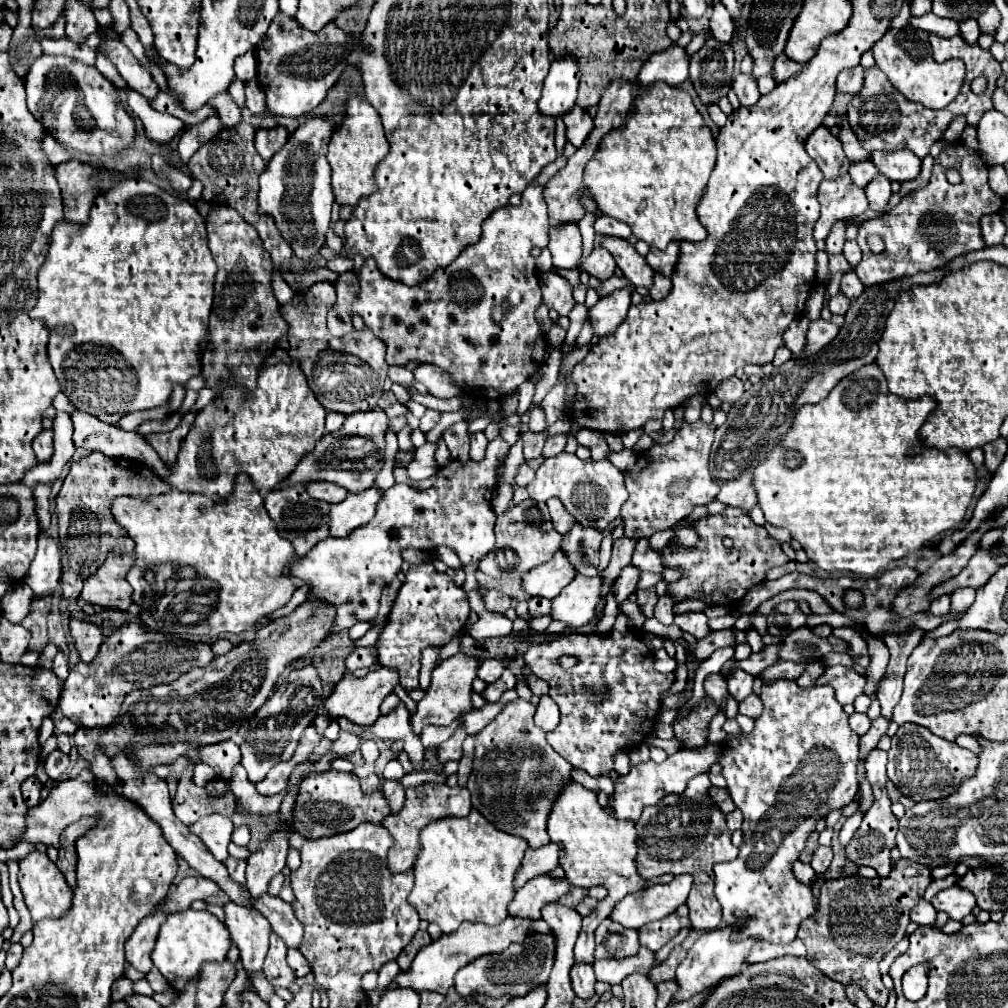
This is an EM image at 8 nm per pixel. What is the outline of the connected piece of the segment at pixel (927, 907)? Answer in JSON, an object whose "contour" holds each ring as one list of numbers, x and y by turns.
{"contour":[[921,899,921,901,911,909,911,913,909,913,909,917,911,917,913,923,917,923,917,925,929,925,929,927,935,925,935,915,937,915,937,911,935,911,933,905,931,905,929,901,925,901,925,899]]}

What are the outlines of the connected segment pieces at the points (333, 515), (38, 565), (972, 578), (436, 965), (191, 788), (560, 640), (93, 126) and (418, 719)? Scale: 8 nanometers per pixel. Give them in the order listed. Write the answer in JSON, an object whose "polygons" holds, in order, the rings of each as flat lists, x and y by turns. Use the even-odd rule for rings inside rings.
{"polygons":[[[371,487,365,493,349,493,341,505,331,505,329,509,329,535,347,537,357,527,369,523,375,515,375,503,381,499,381,493]],[[41,533,37,539,37,553,31,561,31,569,25,581,31,585,35,595,57,589,61,577,61,551,57,541,49,533]],[[977,549,977,553,971,557,969,565,955,577,939,583,937,587,931,589,929,593,929,601,939,599,941,595,951,595,955,589,961,587,973,587,979,589,981,585,987,583,987,579,999,569,999,565,995,563,993,557,993,549]],[[507,917,503,923,489,927,483,923,461,923,461,927,453,933,443,933,437,941,421,949,413,965,407,971,399,971,399,975,393,979,397,987,407,987,413,991,435,991,435,993,447,993,453,987,453,977,455,973,469,965,469,961,485,955,485,953,501,953,501,949,509,947,513,941,523,941,527,937,531,921,529,919,519,919,519,917]],[[185,769,179,777,179,787,173,799,173,811,179,821,185,825,193,825,197,819,205,815,233,815,233,805,235,797,233,795,223,795,223,797,211,797,203,793,201,787,193,783,193,769]],[[619,613,613,629,615,631,605,639,593,633,591,635,581,635,581,633,559,635,545,643,533,643,529,651,525,653,527,667,531,667,531,671,539,679,545,679,549,683,549,695,561,711,561,721,551,733,547,733,547,743,561,757,565,757,575,769,583,769,591,777,609,775,609,771,613,769,613,755,617,751,631,749,633,745,641,743,651,733,655,715,661,707,659,695,673,685,671,673,663,675,653,669,653,657,649,649,639,639,639,633,627,625,627,617,623,613],[563,655,575,657,577,665,571,669,563,669,559,665,559,657]],[[41,55,25,75,27,109,55,137,73,151,89,155,117,155,133,143,135,125,117,101,119,91,97,71,97,67,63,55]],[[457,653,455,657,443,661,439,667,433,669,431,685,411,715,411,729,415,735,421,735,421,729,425,725,439,725,439,727,451,725,459,717,459,713,471,709,471,695,473,695,471,683,477,677,477,667,479,667,479,659]]]}

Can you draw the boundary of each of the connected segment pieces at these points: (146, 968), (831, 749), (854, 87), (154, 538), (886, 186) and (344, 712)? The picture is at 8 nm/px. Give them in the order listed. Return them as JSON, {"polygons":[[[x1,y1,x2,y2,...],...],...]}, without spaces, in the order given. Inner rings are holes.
{"polygons":[[[151,913,135,927,135,931,125,941,125,959,141,973,149,973,153,967,153,963,149,961,149,953,153,949,157,929,161,927,161,921,165,921,165,917,167,913]],[[777,681,773,685,763,685,761,703,763,713,755,719,755,729,727,741,719,761,723,767,721,773,727,779,727,791,743,813,743,843,737,859,713,867,715,895,723,907,725,923,733,927,735,941,755,937,769,943,791,943,797,937,799,923,815,915,819,903,811,887,795,879,791,865,801,855,805,837,815,829,815,823,829,811,849,805,857,795,859,735,849,729,849,717,837,703,829,685,801,689,795,681],[741,917,745,917,745,921,739,925]],[[861,65,839,73,837,91,849,93,849,95,857,95,861,91,861,87,863,87,863,67]],[[241,471,235,477,233,493,223,503,211,503,205,495,169,489,145,501,125,495,117,497,111,505,111,513,135,541,135,563,127,573,127,581,133,587,131,597,139,607,139,617,151,631,207,637,243,633,255,629,261,617,283,607,295,591,291,577,285,575,293,557,293,545,279,537,273,519,263,507,263,497]],[[877,175,867,187,865,187,867,199,869,199,869,207,875,211,883,211,885,205,889,203,891,197,891,183,887,177]],[[377,669,377,671,369,671,365,677,355,677,351,673,345,673,343,679,335,685,335,691,331,691,331,695,325,701,325,713,331,721,337,721,339,717,349,719,351,723,357,725,371,725,381,713,379,713,379,705,383,703,383,699,393,693,393,687,397,685,397,671,393,669]]]}

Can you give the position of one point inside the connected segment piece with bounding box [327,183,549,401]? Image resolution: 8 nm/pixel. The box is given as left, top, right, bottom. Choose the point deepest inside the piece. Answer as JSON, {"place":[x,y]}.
{"place":[475,318]}

